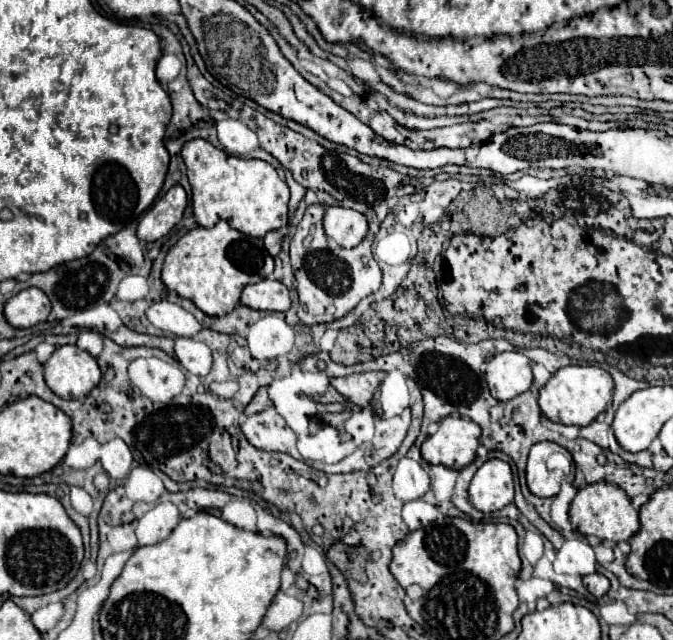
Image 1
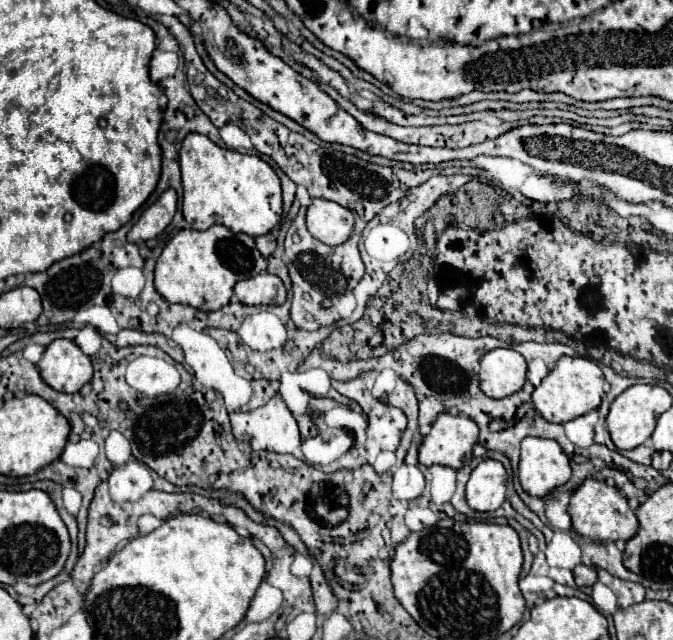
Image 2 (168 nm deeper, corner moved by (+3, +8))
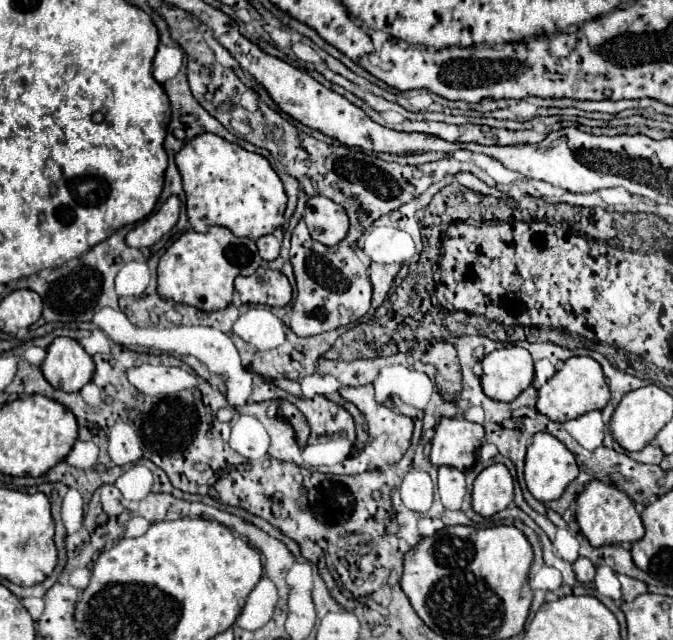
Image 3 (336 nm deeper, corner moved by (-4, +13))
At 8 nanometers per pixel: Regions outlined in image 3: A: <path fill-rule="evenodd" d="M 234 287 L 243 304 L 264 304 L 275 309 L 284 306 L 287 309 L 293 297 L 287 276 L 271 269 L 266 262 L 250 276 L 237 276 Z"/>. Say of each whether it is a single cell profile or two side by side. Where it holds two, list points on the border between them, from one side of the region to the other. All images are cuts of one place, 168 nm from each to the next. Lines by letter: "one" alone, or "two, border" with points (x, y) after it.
A: one

